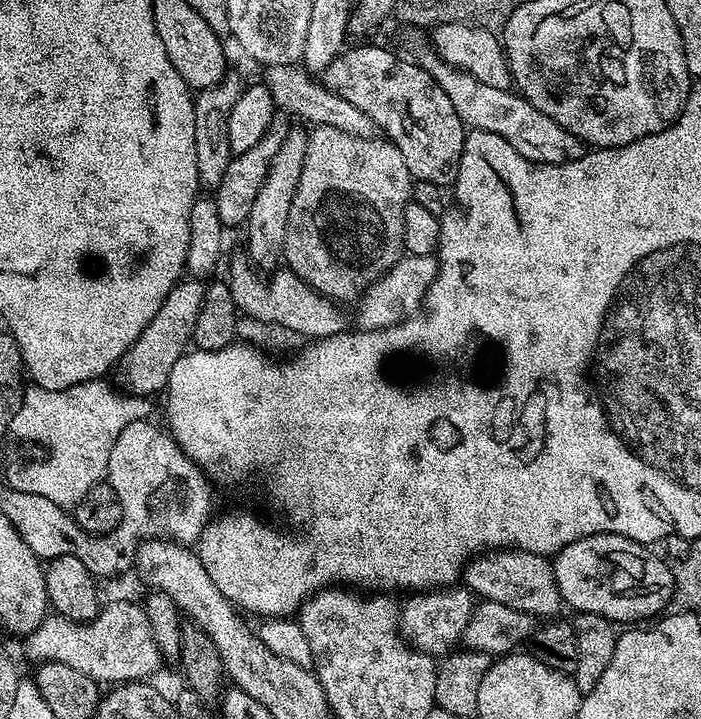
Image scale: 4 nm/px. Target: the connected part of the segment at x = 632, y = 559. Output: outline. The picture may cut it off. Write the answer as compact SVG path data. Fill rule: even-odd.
M609 532L583 536L578 542L567 544L552 560L560 599L576 612L593 612L613 622L644 622L647 616L659 617L660 576L667 577L670 568L657 556L645 545L625 536Z

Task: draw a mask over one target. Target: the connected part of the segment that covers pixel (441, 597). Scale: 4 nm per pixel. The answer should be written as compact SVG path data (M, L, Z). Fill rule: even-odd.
M464 586L433 588L427 592L412 594L400 608L400 635L411 647L433 658L443 658L457 647L472 617L473 593Z

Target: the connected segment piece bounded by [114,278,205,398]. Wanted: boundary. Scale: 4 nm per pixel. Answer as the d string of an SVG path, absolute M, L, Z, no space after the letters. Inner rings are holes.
M181 279L166 294L158 314L150 318L146 330L126 350L126 354L115 369L115 383L127 395L152 398L155 392L163 393L168 387L170 370L174 370L174 362L183 356L189 347L194 330L194 322L198 322L198 310L202 310L202 298L205 285L196 280Z

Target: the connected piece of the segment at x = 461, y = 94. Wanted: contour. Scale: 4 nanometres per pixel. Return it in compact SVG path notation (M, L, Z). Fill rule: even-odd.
M439 58L427 61L426 67L428 73L438 82L438 86L442 86L446 98L450 98L450 102L454 102L454 110L458 114L458 118L469 129L477 132L493 132L498 134L498 138L506 138L506 142L510 142L510 146L514 146L514 150L518 150L518 154L522 154L522 158L535 164L569 164L586 155L584 141L579 140L574 134L570 134L562 126L558 126L558 122L554 122L554 118L550 118L550 114L542 114L542 110L538 110L538 106L534 106L527 98L515 91L508 88L486 86L486 82L478 82L478 78L474 78L469 72L451 68Z

